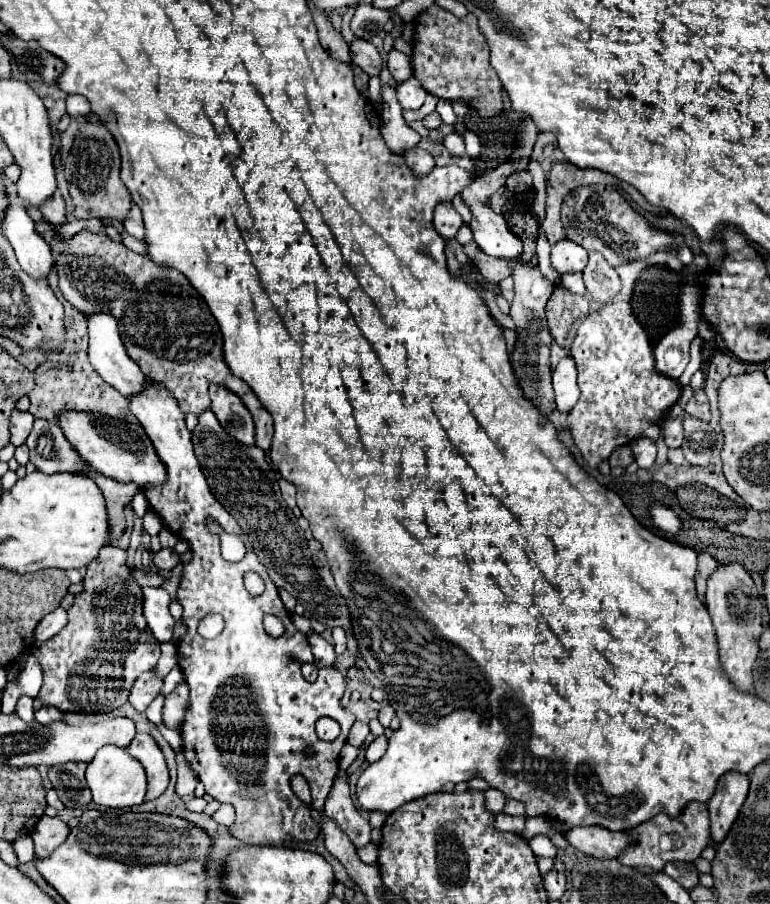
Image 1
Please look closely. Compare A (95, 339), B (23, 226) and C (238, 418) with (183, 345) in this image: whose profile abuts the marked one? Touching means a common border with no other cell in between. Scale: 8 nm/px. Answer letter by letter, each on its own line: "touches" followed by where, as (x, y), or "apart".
A: touches (122, 339)
B: touches (48, 244)
C: touches (242, 403)

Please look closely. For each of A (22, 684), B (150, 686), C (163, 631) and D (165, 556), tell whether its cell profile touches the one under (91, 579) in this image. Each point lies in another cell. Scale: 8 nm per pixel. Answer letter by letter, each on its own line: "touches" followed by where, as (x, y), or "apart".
A: touches (41, 672)
B: touches (134, 683)
C: touches (145, 618)
D: apart

